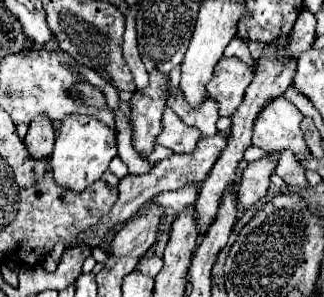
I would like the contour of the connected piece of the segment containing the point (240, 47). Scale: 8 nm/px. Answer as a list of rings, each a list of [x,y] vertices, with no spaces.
[[[235,37],[228,43],[224,55],[228,55],[228,57],[238,57],[238,59],[242,59],[248,67],[254,69],[254,59],[252,59],[252,55],[250,55],[250,51],[248,51],[248,45],[246,45],[242,39],[238,39],[238,37]]]

